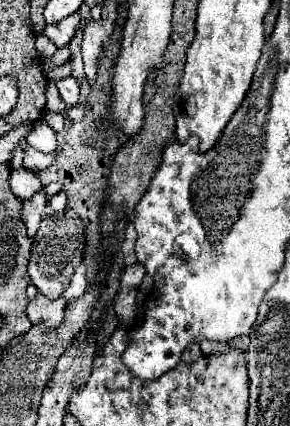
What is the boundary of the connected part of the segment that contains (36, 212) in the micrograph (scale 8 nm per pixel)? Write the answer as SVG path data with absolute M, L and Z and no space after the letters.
M44 190L36 192L30 200L24 202L24 208L22 208L22 220L26 224L26 230L28 230L28 236L32 238L42 222L42 210L44 206L48 204L48 196Z

